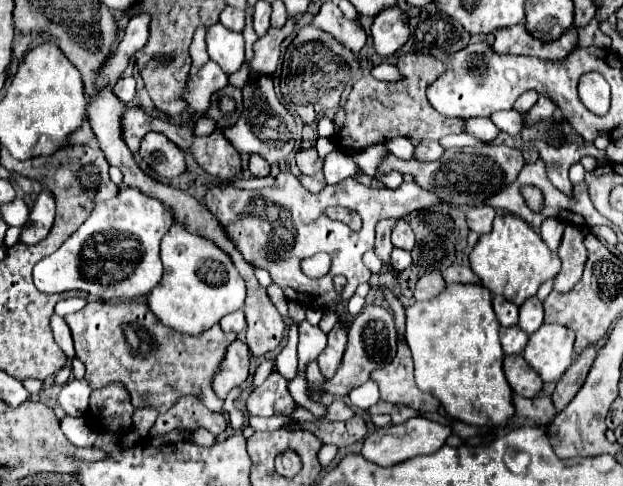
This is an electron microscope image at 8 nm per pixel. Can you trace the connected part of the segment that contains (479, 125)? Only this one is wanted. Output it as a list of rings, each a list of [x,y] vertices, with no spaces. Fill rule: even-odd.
[[[469,118],[465,120],[463,124],[463,132],[479,138],[479,140],[485,140],[485,142],[491,142],[497,138],[499,134],[499,128],[495,124],[491,124],[489,118]]]

